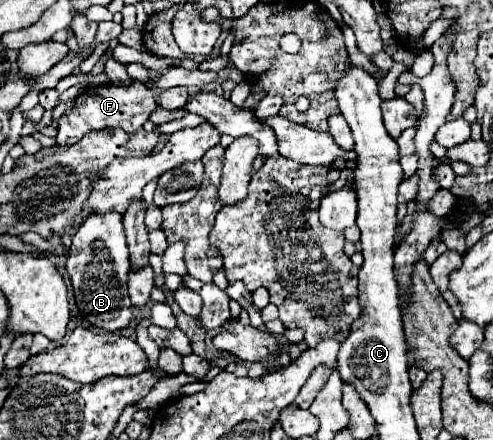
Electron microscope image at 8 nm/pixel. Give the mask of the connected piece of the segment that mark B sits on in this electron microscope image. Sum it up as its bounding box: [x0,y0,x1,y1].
[66,213,134,331]

